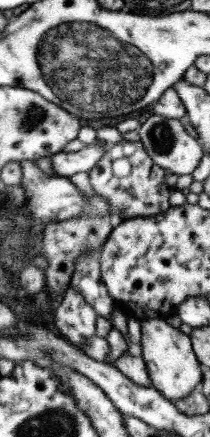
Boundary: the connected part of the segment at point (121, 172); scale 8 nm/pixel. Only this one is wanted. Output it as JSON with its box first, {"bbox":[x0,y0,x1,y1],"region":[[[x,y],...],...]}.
{"bbox":[88,140,178,221],"region":[[[122,140],[109,147],[88,175],[94,193],[111,205],[111,212],[115,212],[116,218],[117,212],[123,215],[123,221],[156,216],[169,210],[169,198],[177,190],[175,185],[178,175],[153,162],[141,141]]]}

